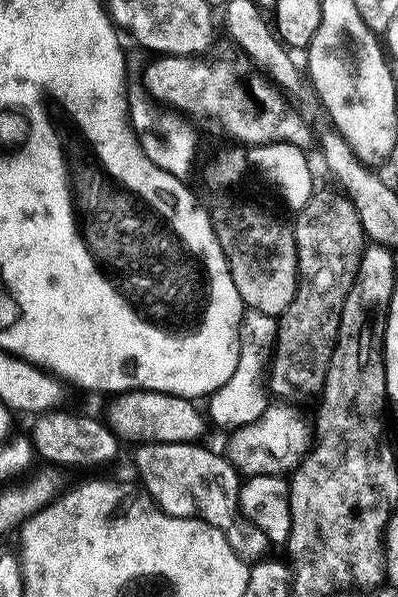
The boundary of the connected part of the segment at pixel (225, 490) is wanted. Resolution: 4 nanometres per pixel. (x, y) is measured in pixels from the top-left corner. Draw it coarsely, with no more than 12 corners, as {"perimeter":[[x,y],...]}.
{"perimeter":[[140,443],[138,482],[166,515],[204,519],[244,561],[269,550],[241,517],[241,476],[194,443]]}

